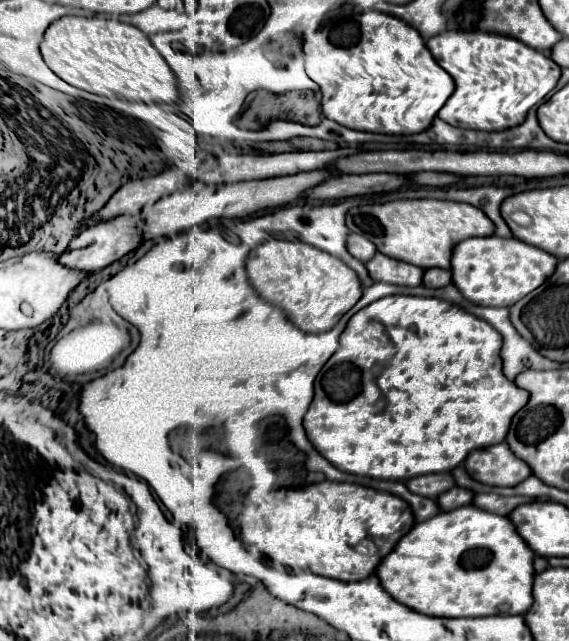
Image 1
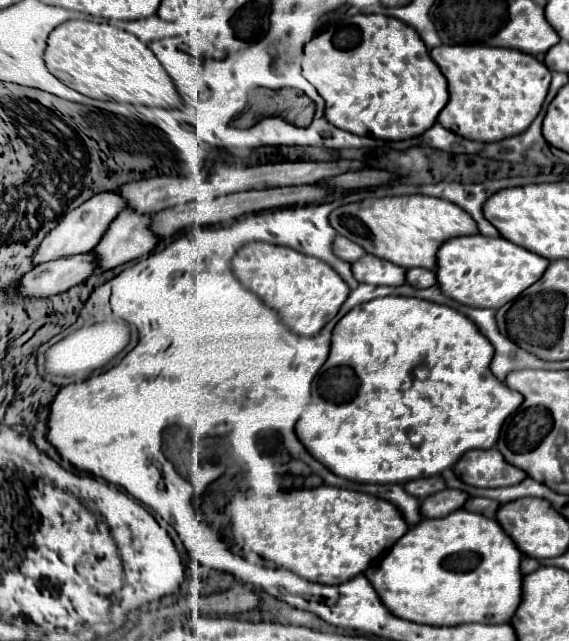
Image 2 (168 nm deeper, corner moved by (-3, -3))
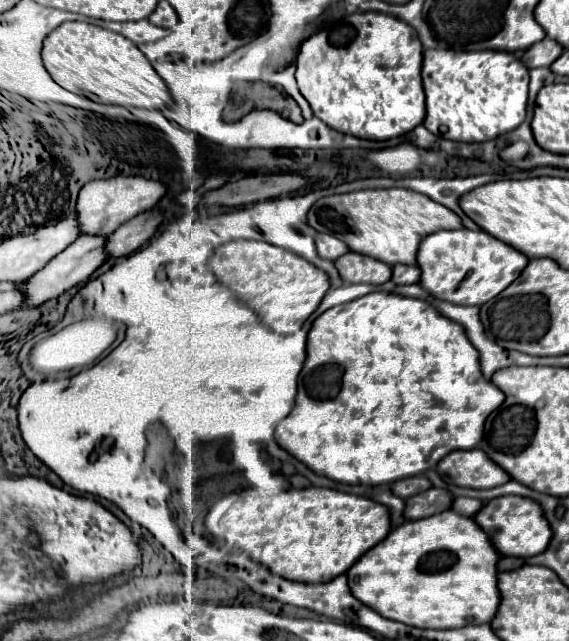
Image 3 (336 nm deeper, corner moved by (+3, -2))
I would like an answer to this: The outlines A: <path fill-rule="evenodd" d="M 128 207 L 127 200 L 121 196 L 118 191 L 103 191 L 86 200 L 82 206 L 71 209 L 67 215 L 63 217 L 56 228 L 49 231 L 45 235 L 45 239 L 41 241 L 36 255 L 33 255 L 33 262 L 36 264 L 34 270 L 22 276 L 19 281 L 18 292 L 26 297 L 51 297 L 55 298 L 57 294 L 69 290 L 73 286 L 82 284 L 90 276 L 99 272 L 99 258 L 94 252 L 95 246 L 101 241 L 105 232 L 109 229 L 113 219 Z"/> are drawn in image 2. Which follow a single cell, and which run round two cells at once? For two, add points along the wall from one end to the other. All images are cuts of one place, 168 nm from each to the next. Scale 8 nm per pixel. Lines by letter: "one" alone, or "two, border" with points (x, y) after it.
A: two, border (93, 250), (66, 254), (36, 265)

